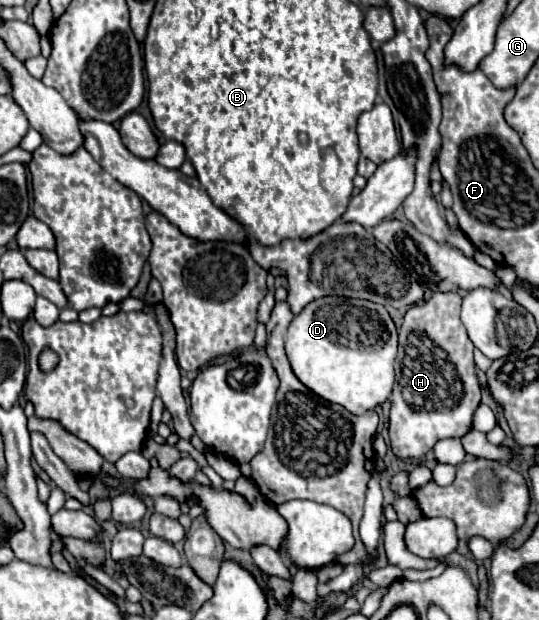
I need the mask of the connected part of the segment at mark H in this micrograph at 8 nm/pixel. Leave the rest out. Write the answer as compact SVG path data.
M434 293L430 301L412 305L406 315L404 323L398 329L400 347L396 359L398 381L392 391L392 409L390 409L390 443L396 457L424 457L436 441L446 437L464 437L472 429L472 415L480 403L480 383L476 377L474 367L474 345L466 335L466 329L460 321L460 295L458 293Z

